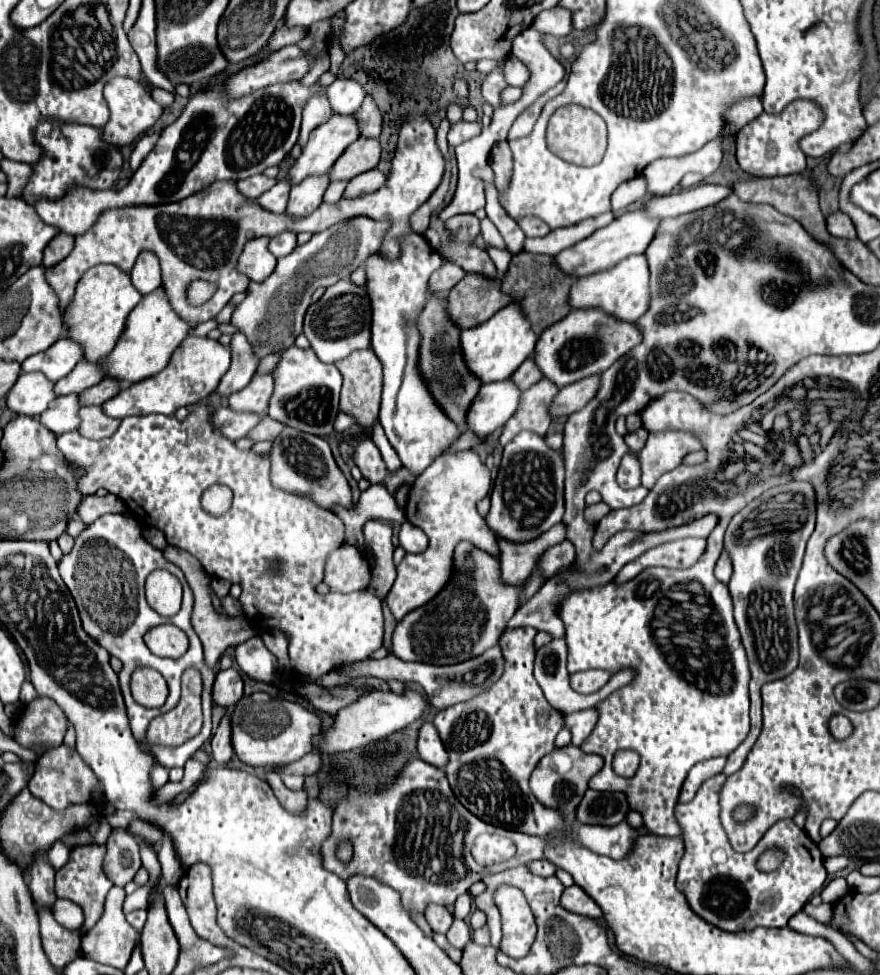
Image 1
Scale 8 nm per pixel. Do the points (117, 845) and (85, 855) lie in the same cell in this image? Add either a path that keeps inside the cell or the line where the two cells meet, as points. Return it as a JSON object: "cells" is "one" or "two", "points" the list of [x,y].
{"cells":"two","points":[[105,845],[106,853],[103,863],[103,869],[104,872],[108,875],[108,878],[114,883],[114,886]]}

